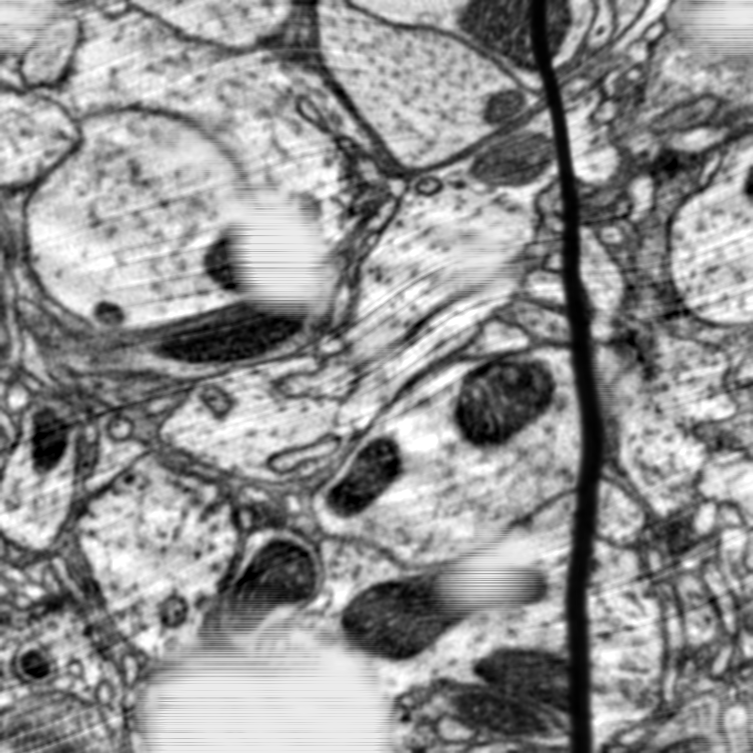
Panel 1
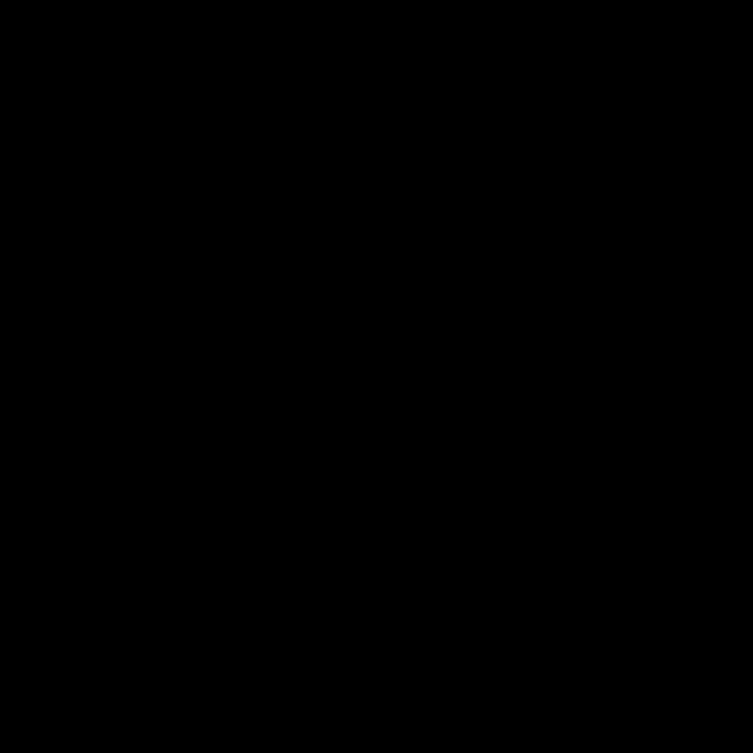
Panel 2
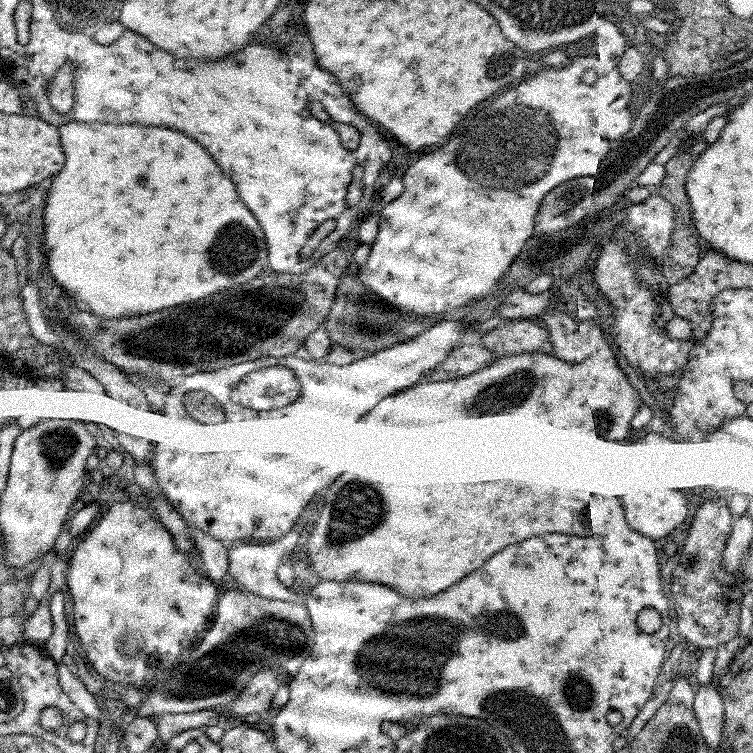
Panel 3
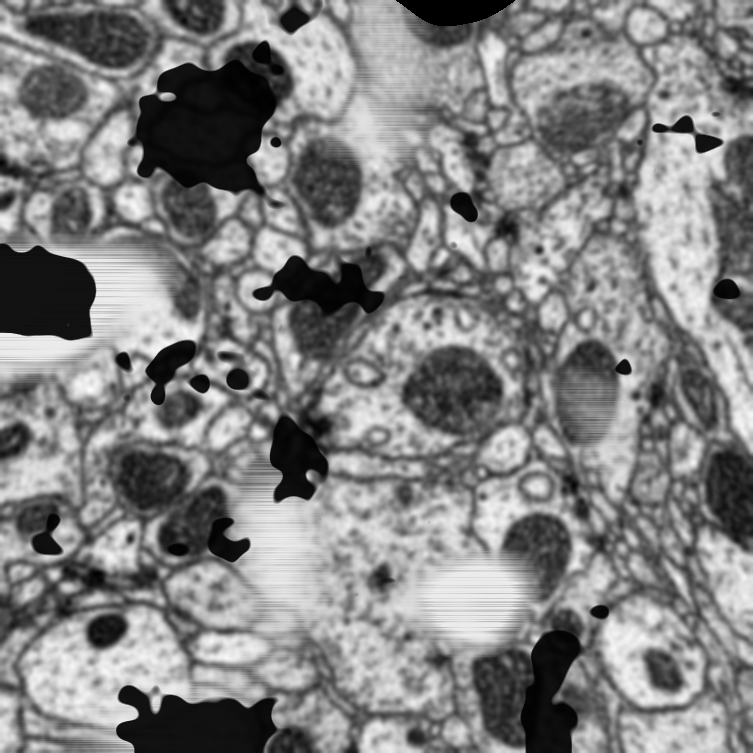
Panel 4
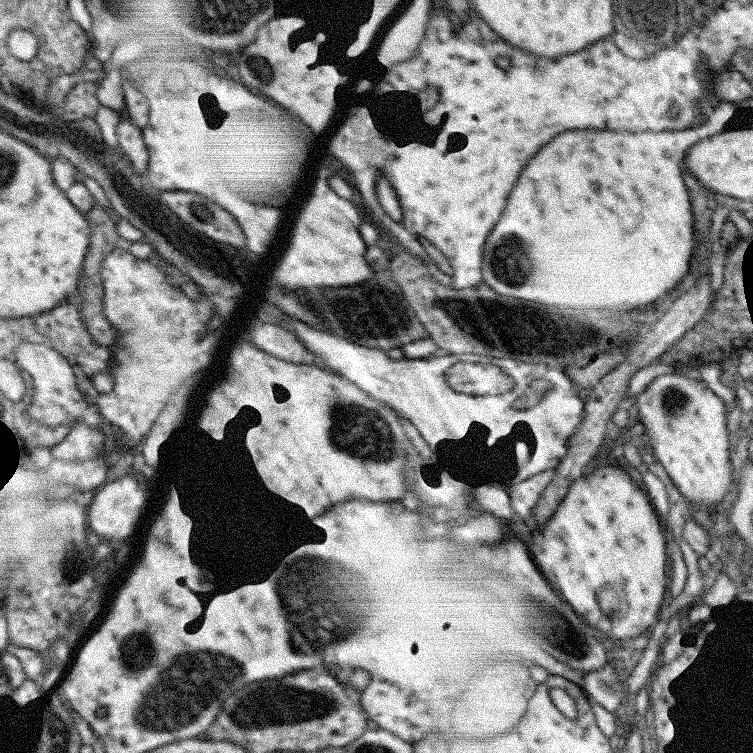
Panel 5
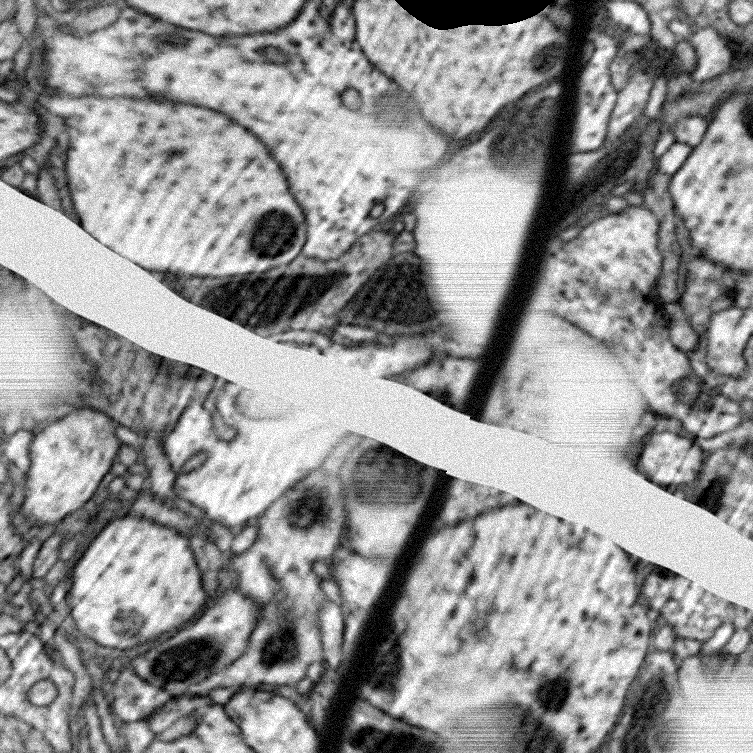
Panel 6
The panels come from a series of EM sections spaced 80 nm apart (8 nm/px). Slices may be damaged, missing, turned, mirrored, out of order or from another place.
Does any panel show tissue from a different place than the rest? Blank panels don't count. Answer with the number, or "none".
4

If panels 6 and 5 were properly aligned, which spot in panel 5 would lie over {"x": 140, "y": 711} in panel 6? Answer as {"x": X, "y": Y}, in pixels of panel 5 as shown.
{"x": 600, "y": 698}

